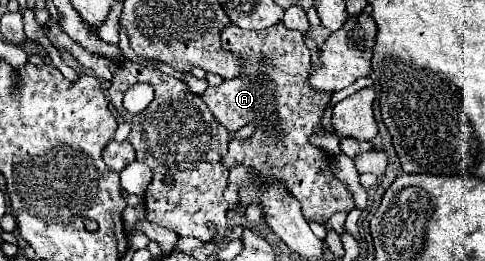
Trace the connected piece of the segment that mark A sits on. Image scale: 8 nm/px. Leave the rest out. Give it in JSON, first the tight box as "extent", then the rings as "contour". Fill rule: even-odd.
{"extent":[201,21,355,223],"contour":[[[281,21],[261,31],[245,31],[235,25],[225,27],[221,43],[225,49],[243,59],[243,75],[237,79],[225,79],[219,87],[207,87],[201,99],[227,131],[237,131],[247,123],[257,127],[257,131],[247,139],[231,139],[227,155],[221,157],[221,163],[227,169],[235,163],[251,167],[249,179],[239,187],[241,205],[247,207],[249,203],[259,201],[261,187],[273,179],[279,179],[303,205],[303,215],[307,221],[325,223],[335,211],[349,211],[355,203],[349,189],[329,171],[329,155],[309,143],[309,135],[321,131],[319,119],[333,93],[317,91],[309,85],[311,51],[307,49],[305,39],[307,33],[287,29]],[[259,57],[269,57],[275,67],[259,65]],[[253,173],[259,173],[255,185],[251,185]]]}

